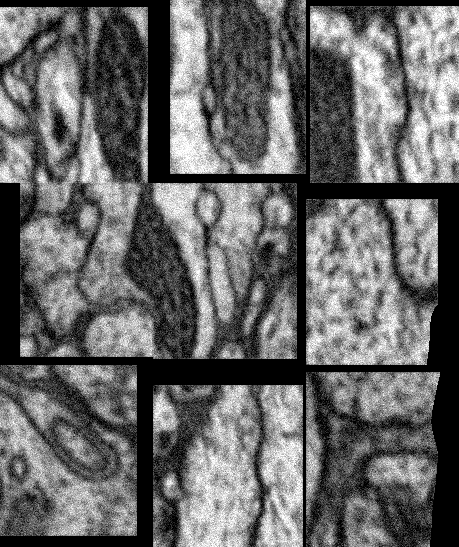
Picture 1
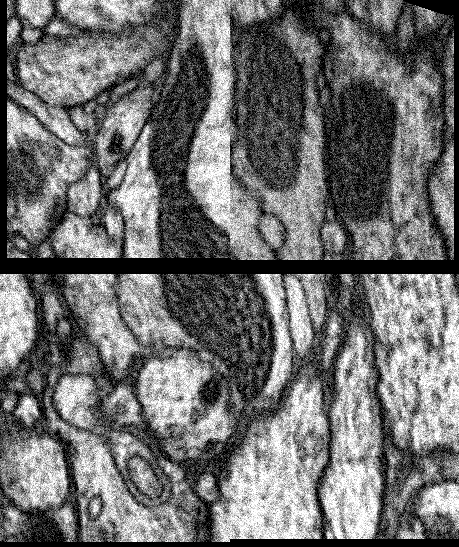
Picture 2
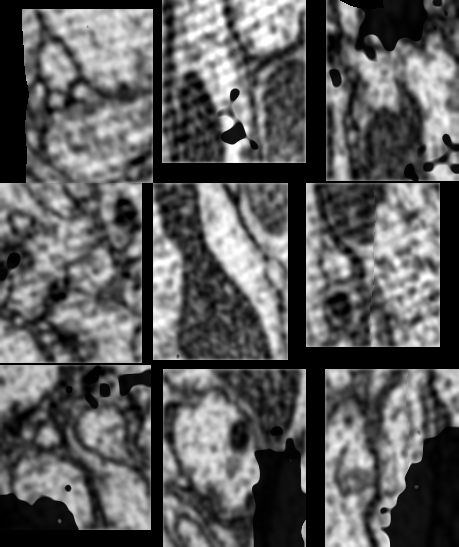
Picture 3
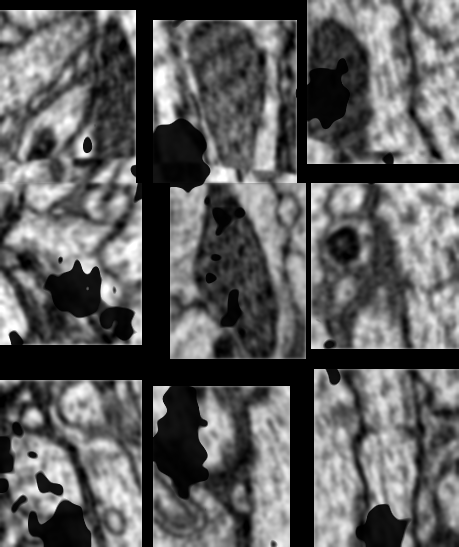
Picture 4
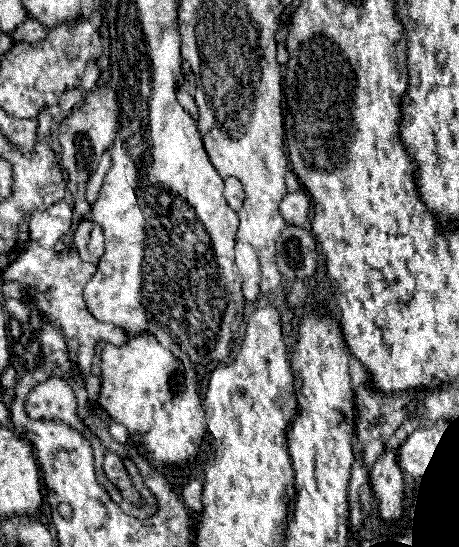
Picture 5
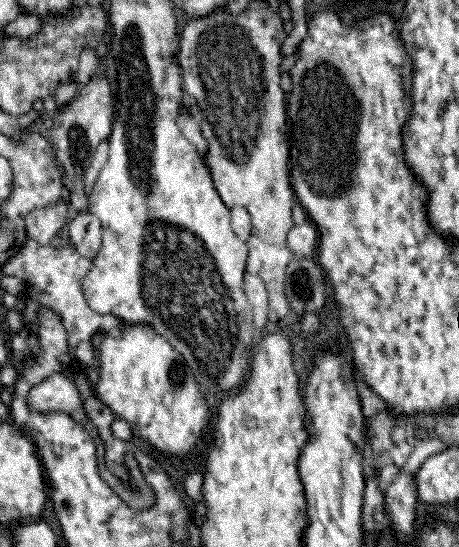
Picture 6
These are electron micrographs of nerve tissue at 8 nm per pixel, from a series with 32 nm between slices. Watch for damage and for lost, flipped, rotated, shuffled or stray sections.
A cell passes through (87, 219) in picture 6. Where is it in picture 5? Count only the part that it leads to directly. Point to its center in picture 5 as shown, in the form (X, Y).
(89, 237)

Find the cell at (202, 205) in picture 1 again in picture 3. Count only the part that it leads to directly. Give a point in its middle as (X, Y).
(276, 273)

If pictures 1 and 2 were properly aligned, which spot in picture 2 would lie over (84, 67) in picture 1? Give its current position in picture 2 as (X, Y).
(153, 107)

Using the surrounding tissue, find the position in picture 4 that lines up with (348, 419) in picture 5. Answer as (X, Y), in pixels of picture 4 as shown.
(413, 435)

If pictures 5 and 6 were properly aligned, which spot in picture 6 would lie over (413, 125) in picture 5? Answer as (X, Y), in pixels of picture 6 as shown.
(419, 153)

